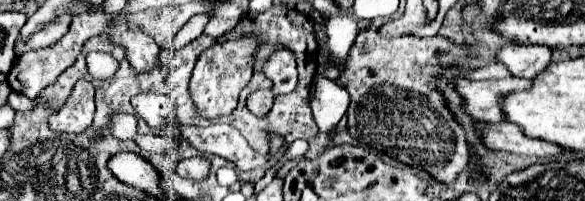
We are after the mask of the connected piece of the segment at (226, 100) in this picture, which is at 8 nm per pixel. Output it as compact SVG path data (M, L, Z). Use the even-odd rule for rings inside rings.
M243 35L237 41L217 41L207 51L201 53L189 83L191 99L195 101L201 117L213 119L213 117L223 117L231 113L231 109L237 105L237 97L241 89L253 77L253 63L259 47L261 47L261 41L257 37Z

